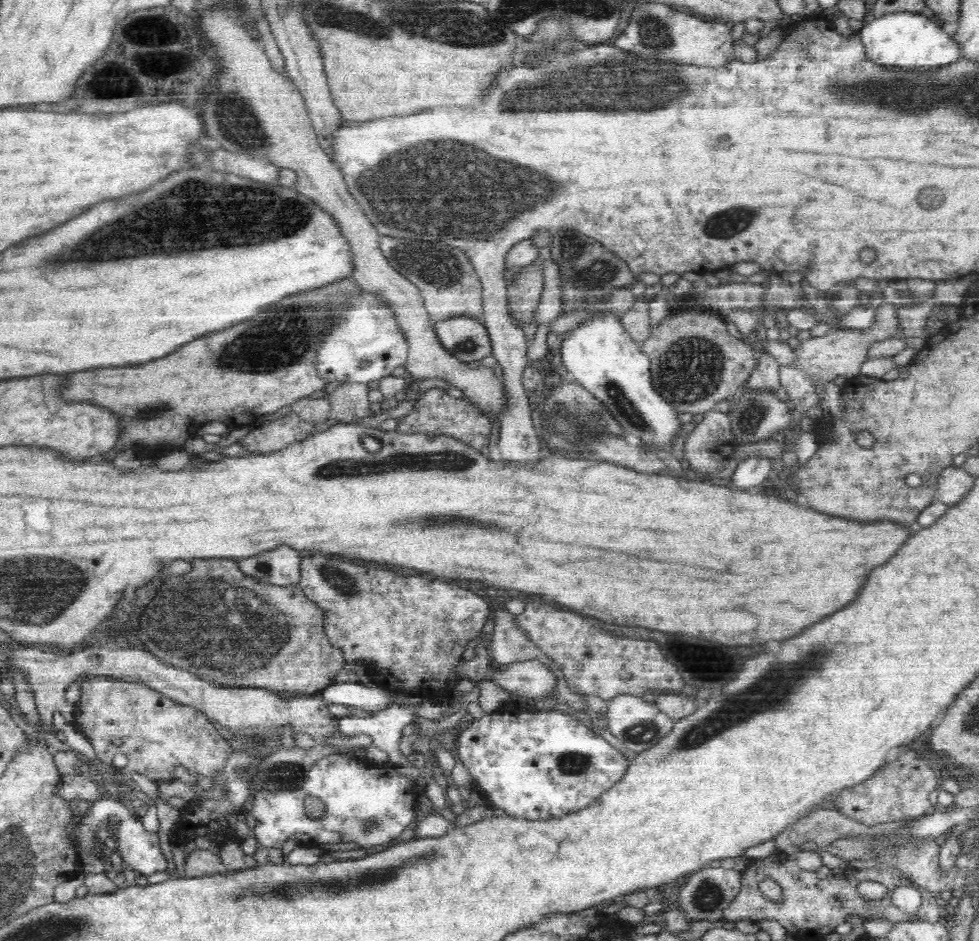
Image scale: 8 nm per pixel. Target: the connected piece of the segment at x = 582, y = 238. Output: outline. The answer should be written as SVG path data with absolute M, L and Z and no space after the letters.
M560 229L553 235L549 247L551 260L560 269L561 288L564 290L562 314L595 306L600 301L606 300L615 290L631 286L637 280L624 260L602 243L586 236L581 229Z

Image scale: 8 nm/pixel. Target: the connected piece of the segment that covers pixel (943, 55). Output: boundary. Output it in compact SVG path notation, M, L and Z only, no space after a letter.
M896 12L874 18L864 26L858 26L859 37L865 58L878 67L897 68L898 71L933 72L958 60L959 44L953 40L953 34L943 29L943 23L933 16L921 13Z

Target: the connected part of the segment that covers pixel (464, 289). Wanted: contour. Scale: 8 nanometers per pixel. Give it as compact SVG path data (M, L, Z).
M384 235L380 238L380 248L389 264L418 287L433 322L453 316L469 316L482 320L483 284L470 259L459 248L426 240L410 241Z

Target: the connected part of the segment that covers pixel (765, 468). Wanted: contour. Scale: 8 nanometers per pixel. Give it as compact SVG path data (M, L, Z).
M751 456L738 464L734 476L730 476L730 488L740 490L758 490L770 474L770 458Z

